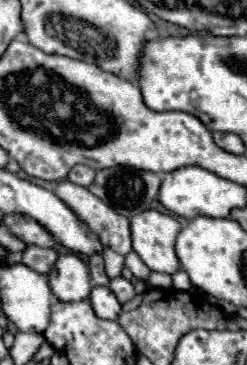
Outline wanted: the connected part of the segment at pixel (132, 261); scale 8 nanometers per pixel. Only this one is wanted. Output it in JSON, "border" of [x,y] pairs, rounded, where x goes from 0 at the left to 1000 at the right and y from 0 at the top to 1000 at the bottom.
{"border":[[[543,685],[510,701],[510,734],[518,734],[551,762],[575,762],[575,767],[591,767],[599,751],[607,751],[607,734],[567,712],[567,701],[559,701]]]}

